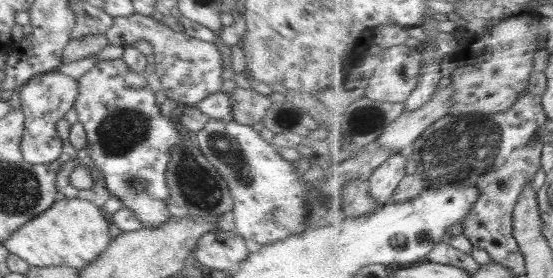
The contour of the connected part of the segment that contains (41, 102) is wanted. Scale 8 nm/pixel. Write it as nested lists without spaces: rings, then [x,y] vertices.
[[[57,70],[45,74],[39,74],[33,79],[22,84],[17,91],[20,96],[20,109],[24,114],[25,134],[21,140],[22,157],[29,162],[29,164],[47,164],[57,160],[62,153],[62,142],[57,134],[56,126],[58,120],[63,119],[65,113],[74,108],[75,97],[78,95],[77,81],[65,74],[59,73]]]

